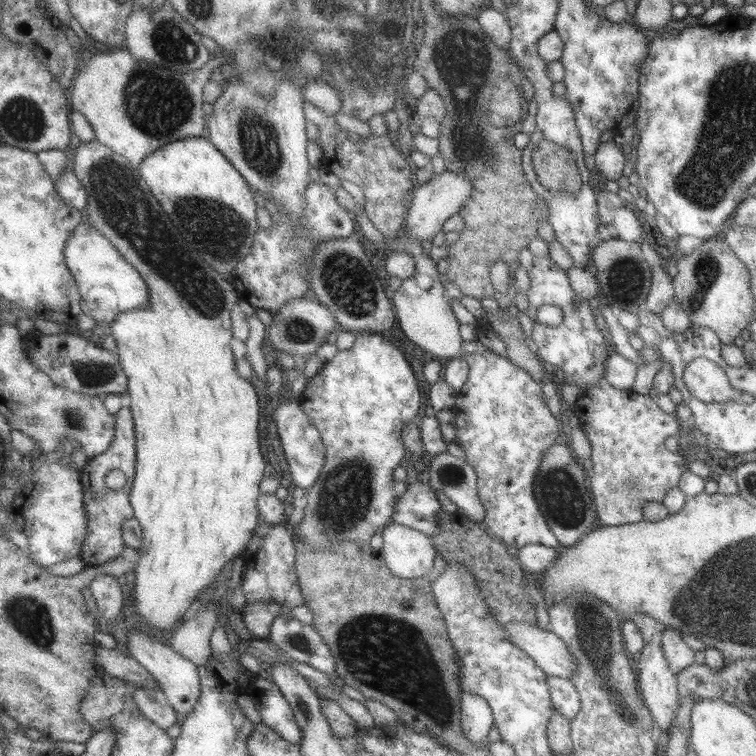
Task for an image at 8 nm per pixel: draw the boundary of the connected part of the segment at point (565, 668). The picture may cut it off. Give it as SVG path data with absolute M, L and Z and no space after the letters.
M509 622L503 623L503 625L505 625L509 639L527 652L535 660L535 663L542 668L545 675L549 678L557 676L573 679L578 667L569 645L558 634L549 629L538 628L537 624L529 624L529 622Z

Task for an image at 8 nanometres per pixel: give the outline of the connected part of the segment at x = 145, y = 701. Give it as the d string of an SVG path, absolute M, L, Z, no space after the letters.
M134 686L134 700L139 706L141 713L149 720L153 720L156 726L167 730L173 724L177 724L177 712L168 702L168 697L159 689Z

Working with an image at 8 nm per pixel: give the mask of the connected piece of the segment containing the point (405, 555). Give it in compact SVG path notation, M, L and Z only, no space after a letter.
M394 522L381 530L382 557L401 578L429 577L437 560L437 548L428 534Z

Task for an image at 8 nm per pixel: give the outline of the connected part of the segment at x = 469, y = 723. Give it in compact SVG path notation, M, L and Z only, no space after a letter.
M462 692L462 723L464 732L476 746L487 744L487 736L495 725L493 708L479 694Z

